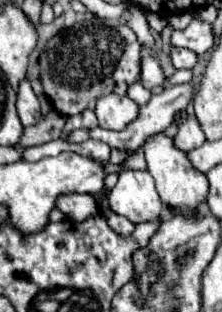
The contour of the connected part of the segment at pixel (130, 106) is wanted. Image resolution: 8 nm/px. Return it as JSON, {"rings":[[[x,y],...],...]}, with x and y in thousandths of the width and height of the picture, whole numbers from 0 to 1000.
{"rings":[[[491,298],[437,324],[428,369],[446,381],[446,407],[545,420],[626,369],[626,337],[572,304],[545,311],[527,298]]]}

